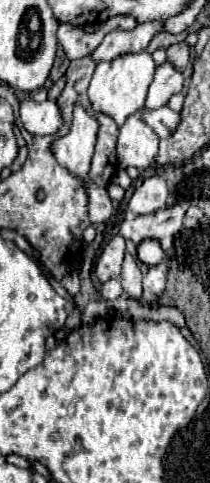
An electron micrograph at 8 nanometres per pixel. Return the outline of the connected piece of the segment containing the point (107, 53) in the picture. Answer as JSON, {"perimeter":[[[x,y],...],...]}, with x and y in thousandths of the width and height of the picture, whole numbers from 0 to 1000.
{"perimeter":[[[714,43],[705,52],[657,52],[629,64],[533,64],[514,68],[486,89],[438,106],[438,122],[457,130],[476,126],[533,126],[552,118],[610,114],[610,110],[667,110],[695,101],[714,81],[771,60],[762,43]]]}

